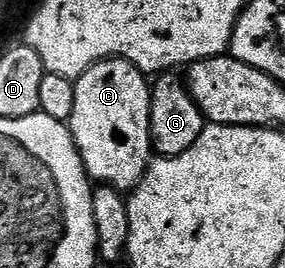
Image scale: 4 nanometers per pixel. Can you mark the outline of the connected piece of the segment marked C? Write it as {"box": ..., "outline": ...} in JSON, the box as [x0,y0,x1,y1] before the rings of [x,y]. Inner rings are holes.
{"box":[68,59,152,193],"outline":[[[105,59],[93,63],[75,82],[76,106],[68,124],[78,146],[80,157],[86,166],[86,174],[95,184],[114,187],[121,193],[129,193],[144,177],[152,162],[150,145],[150,88],[147,76],[127,59]]]}

